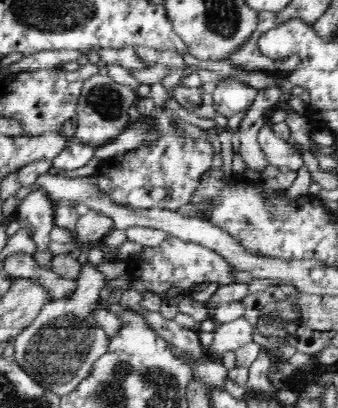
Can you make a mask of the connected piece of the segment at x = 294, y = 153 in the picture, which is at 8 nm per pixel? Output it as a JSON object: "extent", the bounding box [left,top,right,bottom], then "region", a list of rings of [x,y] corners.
{"extent":[257,123,303,171],"region":[[[267,123],[260,128],[257,140],[260,150],[263,150],[264,158],[267,158],[267,164],[293,171],[303,166],[303,159],[299,151],[293,149],[291,144],[283,138],[277,138]]]}

